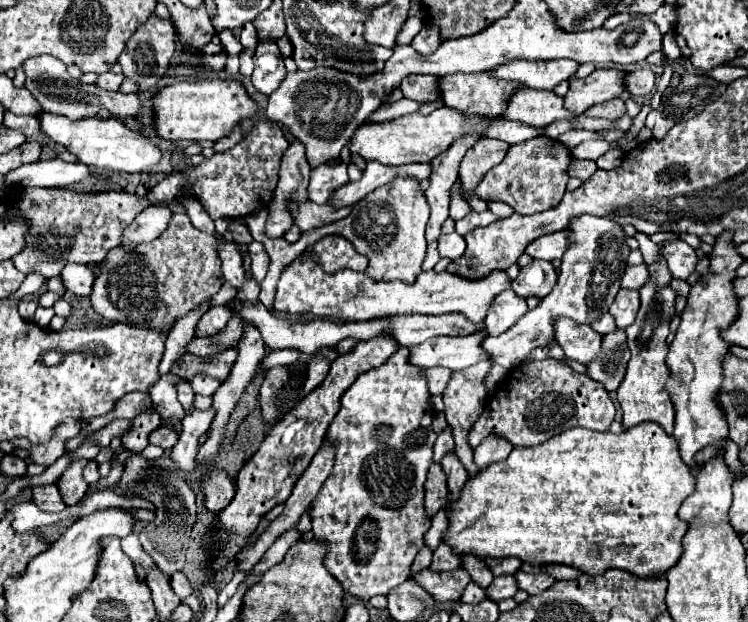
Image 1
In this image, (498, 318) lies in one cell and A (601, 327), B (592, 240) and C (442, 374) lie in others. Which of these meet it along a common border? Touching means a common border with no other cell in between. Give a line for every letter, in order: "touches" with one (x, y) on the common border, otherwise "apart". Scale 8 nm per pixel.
A: apart
B: touches (511, 326)
C: apart

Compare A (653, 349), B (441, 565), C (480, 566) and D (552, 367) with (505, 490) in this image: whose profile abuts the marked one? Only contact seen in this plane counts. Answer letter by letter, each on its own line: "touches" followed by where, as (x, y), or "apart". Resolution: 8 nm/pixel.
A: touches (651, 421)
B: touches (451, 547)
C: touches (474, 554)
D: touches (562, 431)

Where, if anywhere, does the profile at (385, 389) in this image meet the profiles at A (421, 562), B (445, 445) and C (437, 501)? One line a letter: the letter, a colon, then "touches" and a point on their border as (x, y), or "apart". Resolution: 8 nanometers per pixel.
A: touches (414, 557)
B: touches (432, 448)
C: touches (424, 492)

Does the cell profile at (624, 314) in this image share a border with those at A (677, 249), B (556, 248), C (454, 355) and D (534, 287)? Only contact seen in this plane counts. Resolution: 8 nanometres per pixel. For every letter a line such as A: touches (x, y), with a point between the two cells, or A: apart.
A: apart
B: apart
C: apart
D: apart

